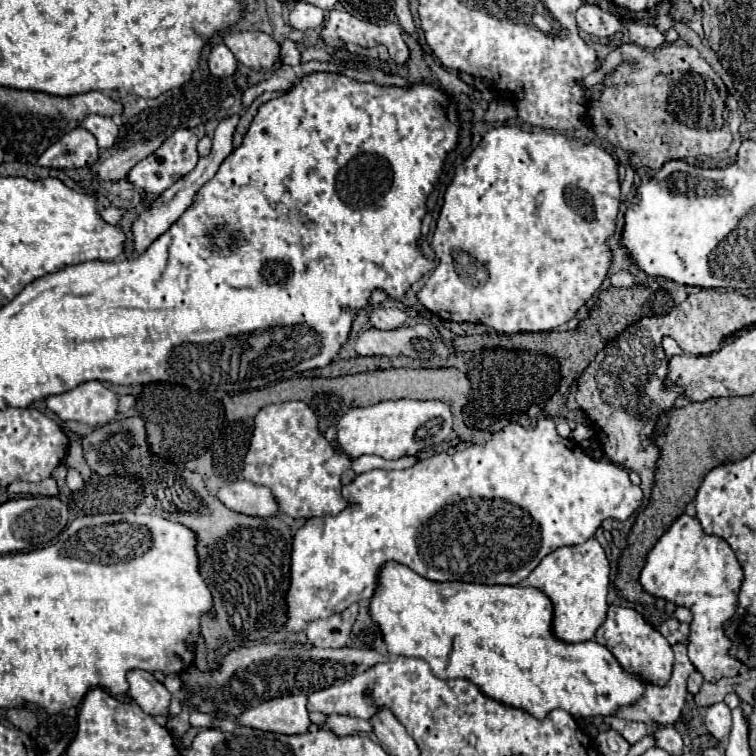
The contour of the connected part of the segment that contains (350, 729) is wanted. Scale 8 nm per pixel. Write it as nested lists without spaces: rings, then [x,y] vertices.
[[[327,715],[325,727],[329,731],[333,731],[337,737],[347,737],[347,735],[355,735],[355,733],[369,733],[371,731],[371,723],[359,717],[349,717],[349,715]]]

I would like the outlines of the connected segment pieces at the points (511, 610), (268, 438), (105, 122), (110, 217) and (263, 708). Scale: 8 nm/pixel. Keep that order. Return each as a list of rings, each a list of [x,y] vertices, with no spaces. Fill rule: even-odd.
[[[387,563],[383,565],[381,569],[381,575],[379,575],[379,587],[375,591],[375,597],[371,599],[371,605],[369,605],[369,613],[373,617],[373,621],[379,623],[381,631],[383,631],[383,641],[387,643],[387,651],[391,655],[405,655],[405,657],[419,657],[419,659],[425,659],[431,667],[431,673],[439,679],[467,679],[471,681],[473,685],[477,685],[481,689],[481,693],[485,693],[487,697],[499,701],[499,703],[505,703],[505,705],[511,705],[511,707],[517,707],[517,709],[525,709],[527,713],[531,713],[533,717],[537,719],[545,719],[553,709],[565,709],[569,715],[573,715],[585,729],[589,735],[597,737],[597,727],[593,723],[593,719],[597,717],[613,717],[617,715],[619,707],[625,707],[625,705],[633,705],[637,703],[641,697],[643,697],[643,691],[647,689],[647,681],[641,677],[641,675],[635,675],[631,671],[627,671],[613,655],[607,647],[603,647],[601,643],[597,641],[585,641],[585,643],[565,643],[561,639],[555,637],[553,633],[553,603],[551,599],[535,589],[535,587],[521,587],[521,585],[479,585],[479,583],[433,583],[421,575],[417,575],[415,571],[411,571],[409,567],[405,565],[399,565],[399,563]],[[443,591],[455,591],[455,595],[443,595]]]
[[[305,401],[267,405],[257,413],[243,477],[255,485],[269,487],[281,515],[309,519],[345,511],[349,501],[341,495],[341,473],[349,467],[351,459],[345,453],[337,453],[319,433],[317,417]]]
[[[87,115],[83,121],[83,127],[97,139],[99,151],[107,151],[107,147],[115,145],[115,139],[119,135],[119,127],[111,117],[101,117],[101,115]]]
[[[107,207],[107,209],[101,211],[101,217],[103,217],[107,223],[111,223],[111,225],[117,225],[123,215],[125,215],[125,209],[123,209],[123,207]]]
[[[305,695],[269,699],[255,707],[245,709],[237,717],[237,725],[255,727],[259,731],[269,731],[269,733],[283,733],[283,735],[305,733],[311,725],[305,705],[307,705]]]

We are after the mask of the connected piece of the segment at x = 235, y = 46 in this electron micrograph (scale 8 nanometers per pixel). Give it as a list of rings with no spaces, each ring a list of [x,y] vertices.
[[[231,31],[223,37],[235,59],[251,69],[271,69],[279,59],[279,43],[261,31]]]

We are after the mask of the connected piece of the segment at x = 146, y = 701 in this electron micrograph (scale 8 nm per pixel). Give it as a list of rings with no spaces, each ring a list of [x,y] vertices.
[[[129,671],[129,695],[137,701],[137,705],[149,715],[169,715],[171,693],[147,671]]]

